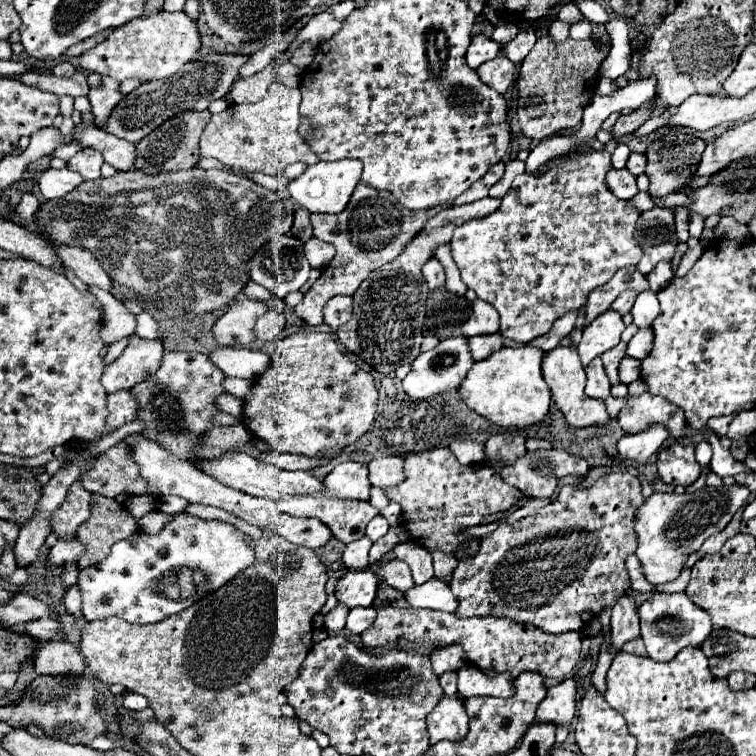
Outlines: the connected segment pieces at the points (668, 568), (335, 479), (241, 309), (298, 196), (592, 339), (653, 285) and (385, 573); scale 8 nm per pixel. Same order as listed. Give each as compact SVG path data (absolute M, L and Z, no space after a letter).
M723 485L721 491L711 491L711 487L703 487L695 493L653 493L635 515L635 533L639 547L635 555L639 557L645 577L653 585L669 583L679 577L687 557L695 553L705 539L725 529L725 525L733 519L735 511L745 505L749 497L749 489L745 485Z
M345 461L335 465L335 469L323 479L323 497L341 497L341 499L369 499L369 477L367 477L367 465Z
M243 299L231 303L227 313L213 325L213 337L223 347L239 347L253 341L255 319L265 313L263 301Z
M359 159L319 161L315 165L307 167L307 171L303 175L299 175L297 179L293 179L289 183L289 193L309 213L341 213L353 195L355 185L359 183L361 169L363 169L363 165Z
M615 309L603 311L593 323L589 323L583 329L583 339L577 347L583 367L587 367L591 359L595 359L595 357L603 355L607 349L615 347L619 343L623 329L625 329L625 323Z
M661 263L657 265L657 269L653 269L649 275L647 275L647 281L649 281L649 289L651 291L661 291L669 281L673 279L673 273L671 273L671 263Z
M393 559L393 561L389 561L387 565L383 565L383 567L379 567L379 569L373 565L373 571L377 571L391 587L395 587L395 589L399 589L399 591L403 591L403 593L413 587L413 579L411 579L409 565L403 563L403 561Z

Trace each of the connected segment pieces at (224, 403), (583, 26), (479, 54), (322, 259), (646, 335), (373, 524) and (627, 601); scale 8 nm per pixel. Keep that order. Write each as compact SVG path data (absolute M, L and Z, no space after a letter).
M225 393L221 399L219 399L219 409L223 411L223 413L229 413L229 415L233 415L237 421L241 421L241 411L243 411L243 403L237 399L237 397L233 397L233 395L229 395L229 393Z
M581 21L581 23L571 25L571 29L569 29L569 37L575 39L575 41L589 39L589 37L591 37L591 25L589 25L589 21Z
M477 35L471 39L471 45L467 49L467 65L471 69L477 69L481 63L485 61L491 61L493 57L497 57L497 51L499 51L499 45L489 39L489 37L483 37L483 35Z
M311 237L303 249L305 249L305 257L313 269L325 269L335 255L333 245L329 245L317 237Z
M651 327L640 328L628 342L626 355L643 360L653 348L654 334Z
M383 515L373 517L373 519L369 521L369 525L367 525L367 537L373 539L373 541L381 539L387 531L389 531L389 523L387 523L387 519L385 519Z
M623 593L615 605L611 607L611 643L619 651L625 641L639 637L639 621L637 621L637 603L633 595Z

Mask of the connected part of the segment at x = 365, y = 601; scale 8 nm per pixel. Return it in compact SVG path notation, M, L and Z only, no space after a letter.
M371 569L347 571L335 587L335 597L341 605L353 607L371 607L377 591L377 577Z

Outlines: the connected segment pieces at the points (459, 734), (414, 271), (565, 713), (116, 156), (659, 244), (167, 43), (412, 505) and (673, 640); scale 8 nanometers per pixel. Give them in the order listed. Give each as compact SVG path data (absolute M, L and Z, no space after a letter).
M443 697L435 709L429 713L427 717L427 727L429 727L429 735L431 735L431 743L449 739L449 741L457 741L463 739L467 735L467 713L463 707L463 701L459 697Z
M485 197L481 201L452 206L440 211L425 223L425 229L393 261L389 261L383 269L369 273L369 277L361 283L361 287L353 295L353 317L337 329L339 343L361 357L367 365L371 365L377 373L387 375L393 373L399 365L413 361L419 355L421 331L425 321L425 301L427 301L427 285L421 275L421 265L433 257L435 249L447 245L456 226L467 220L479 219L493 213L499 207L499 199Z
M575 677L563 679L559 685L547 689L547 697L537 707L537 721L551 721L571 723L575 715L575 701L577 701L577 681Z
M85 129L79 135L79 143L83 143L85 147L93 147L97 151L103 153L103 159L113 165L115 169L135 169L137 163L137 147L131 141L123 141L103 129Z
M659 205L651 211L643 211L637 227L637 239L643 249L643 257L639 261L639 271L643 275L647 275L659 261L673 259L677 249L673 211Z
M161 11L151 17L131 19L123 27L115 29L103 43L89 49L79 57L79 67L109 75L117 81L125 81L129 77L137 77L141 81L161 79L177 73L187 61L195 57L195 51L201 47L197 25L183 11L169 13Z
M437 447L425 453L409 453L405 457L405 481L385 489L385 495L389 501L397 501L403 507L405 527L411 531L411 537L419 545L427 549L439 549L439 551L453 553L461 544L473 538L470 535L459 533L463 527L479 525L483 515L507 511L521 497L521 491L517 487L507 485L493 467L489 465L463 467L457 459L453 459L453 453L447 447Z
M655 593L651 599L639 605L639 619L647 655L655 661L671 661L683 647L689 645L701 647L713 629L709 613L699 609L685 593Z

